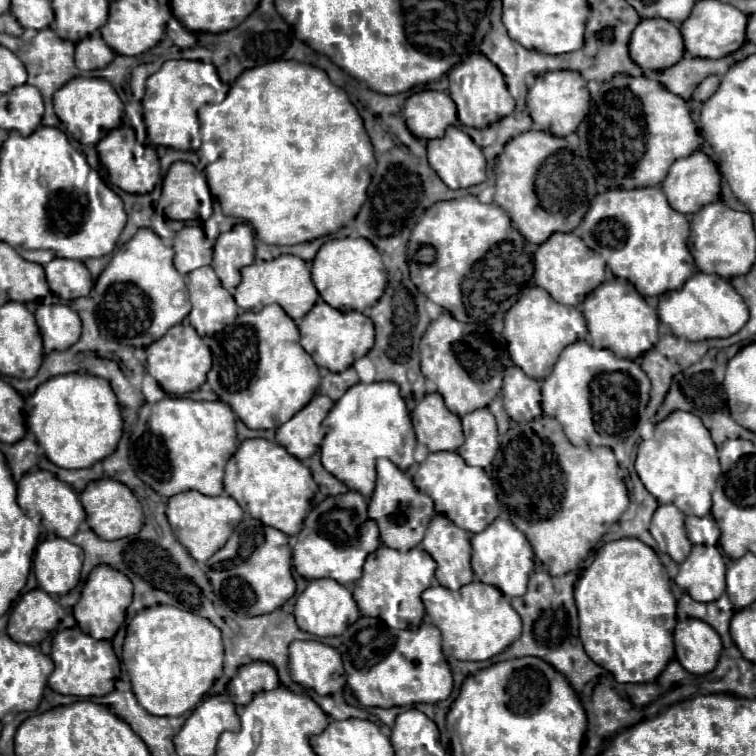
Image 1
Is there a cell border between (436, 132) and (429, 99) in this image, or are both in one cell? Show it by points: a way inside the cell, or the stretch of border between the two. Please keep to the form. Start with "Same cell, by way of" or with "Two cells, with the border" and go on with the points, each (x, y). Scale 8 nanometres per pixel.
Same cell, by way of (435, 116)

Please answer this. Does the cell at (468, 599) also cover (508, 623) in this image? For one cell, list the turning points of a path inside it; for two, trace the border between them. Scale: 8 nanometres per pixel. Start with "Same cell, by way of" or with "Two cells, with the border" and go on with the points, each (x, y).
Same cell, by way of (469, 589)

